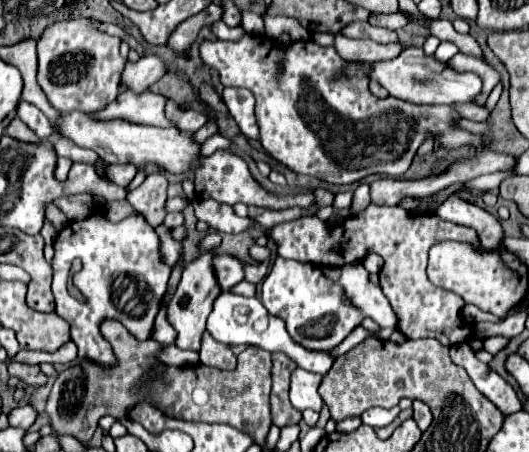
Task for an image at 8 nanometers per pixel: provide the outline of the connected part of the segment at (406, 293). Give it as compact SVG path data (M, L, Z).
M368 205L364 213L358 217L348 217L338 227L328 227L318 217L302 217L282 225L268 229L268 235L278 243L276 253L286 259L308 261L314 265L326 267L342 267L348 263L356 263L364 259L366 253L376 251L384 259L382 279L392 281L392 307L398 315L398 329L408 339L432 337L438 339L442 345L456 345L462 343L470 333L470 325L462 321L460 309L464 301L440 287L434 287L428 281L426 265L428 265L428 251L438 239L456 239L456 241L474 241L476 231L472 227L456 225L442 221L438 215L404 215L402 207L388 207L388 205Z

